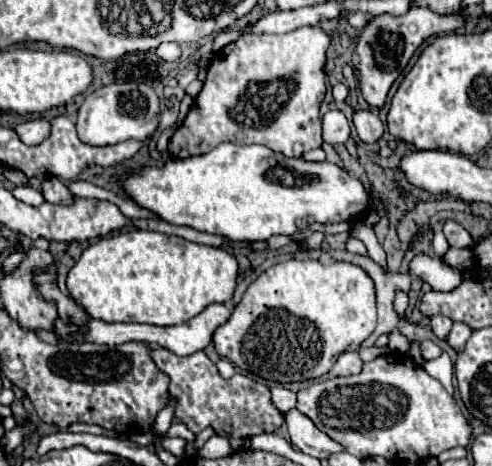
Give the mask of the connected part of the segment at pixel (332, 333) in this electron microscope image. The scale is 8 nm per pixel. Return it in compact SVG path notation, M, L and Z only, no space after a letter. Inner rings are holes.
M291 259L291 261L285 261L285 263L279 263L279 265L273 265L271 269L263 271L251 285L249 289L245 291L241 303L235 307L231 319L221 325L215 335L213 335L213 343L215 343L215 349L221 357L227 357L233 365L237 365L239 369L243 371L249 371L257 377L263 377L267 381L275 381L275 383L291 383L291 381L305 381L305 379L319 379L323 377L325 373L331 371L331 367L335 365L337 357L345 351L351 351L351 349L359 349L359 345L375 331L375 291L373 291L373 281L371 277L357 265L351 265L351 263L331 263L331 265L323 265L319 261L311 261L311 259L305 259L305 261L297 261L297 259Z

